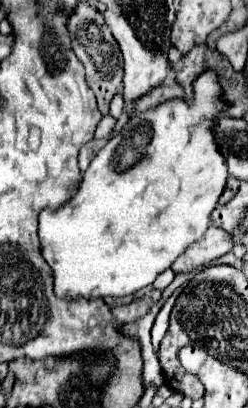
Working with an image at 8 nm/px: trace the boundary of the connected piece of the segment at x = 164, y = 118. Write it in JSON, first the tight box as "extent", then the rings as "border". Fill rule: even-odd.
{"extent":[40,70,228,298],"border":[[[206,70],[206,74],[200,74],[200,78],[194,80],[192,86],[192,102],[188,100],[174,100],[174,102],[164,102],[162,106],[154,108],[154,110],[146,110],[138,116],[132,116],[126,126],[108,140],[108,144],[92,158],[88,170],[84,172],[84,180],[80,184],[80,190],[76,192],[76,196],[72,200],[68,200],[62,208],[58,208],[56,212],[50,210],[42,210],[40,212],[40,246],[42,246],[42,254],[46,258],[46,262],[50,264],[50,268],[54,270],[54,292],[60,298],[98,298],[98,296],[126,296],[126,294],[134,294],[140,288],[148,286],[154,282],[154,278],[172,266],[172,262],[198,238],[202,238],[202,234],[206,232],[206,228],[210,226],[210,214],[218,204],[220,194],[224,192],[226,180],[228,180],[228,170],[226,170],[226,158],[222,158],[222,152],[218,150],[218,144],[214,144],[214,118],[218,118],[218,114],[226,112],[226,100],[222,98],[224,90],[218,86],[218,74],[214,74],[214,70]]]}

